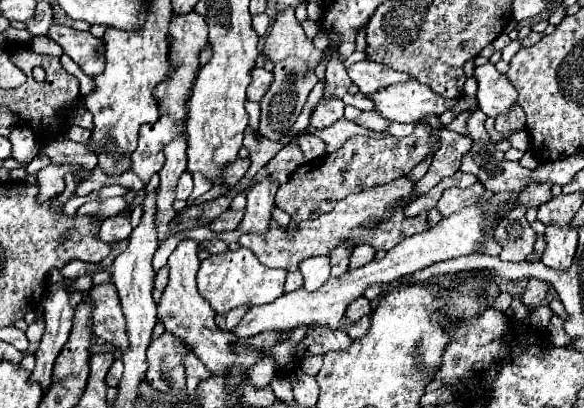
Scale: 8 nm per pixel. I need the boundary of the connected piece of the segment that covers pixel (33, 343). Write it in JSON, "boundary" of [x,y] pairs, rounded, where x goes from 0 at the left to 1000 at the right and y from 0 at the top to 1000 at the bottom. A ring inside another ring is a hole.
{"boundary":[[[58,784],[58,789],[48,799],[48,809],[45,809],[45,824],[48,824],[48,833],[51,833],[51,853],[48,853],[48,858],[51,858],[55,868],[65,858],[65,838],[68,838],[72,819],[75,819],[75,789],[72,789],[72,784]]]}

